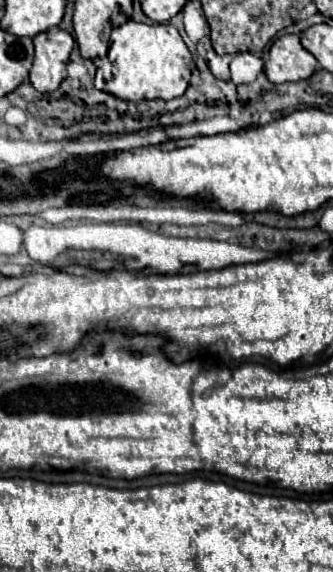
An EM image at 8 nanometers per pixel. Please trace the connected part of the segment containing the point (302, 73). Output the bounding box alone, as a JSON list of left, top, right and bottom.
[265,34,315,84]

